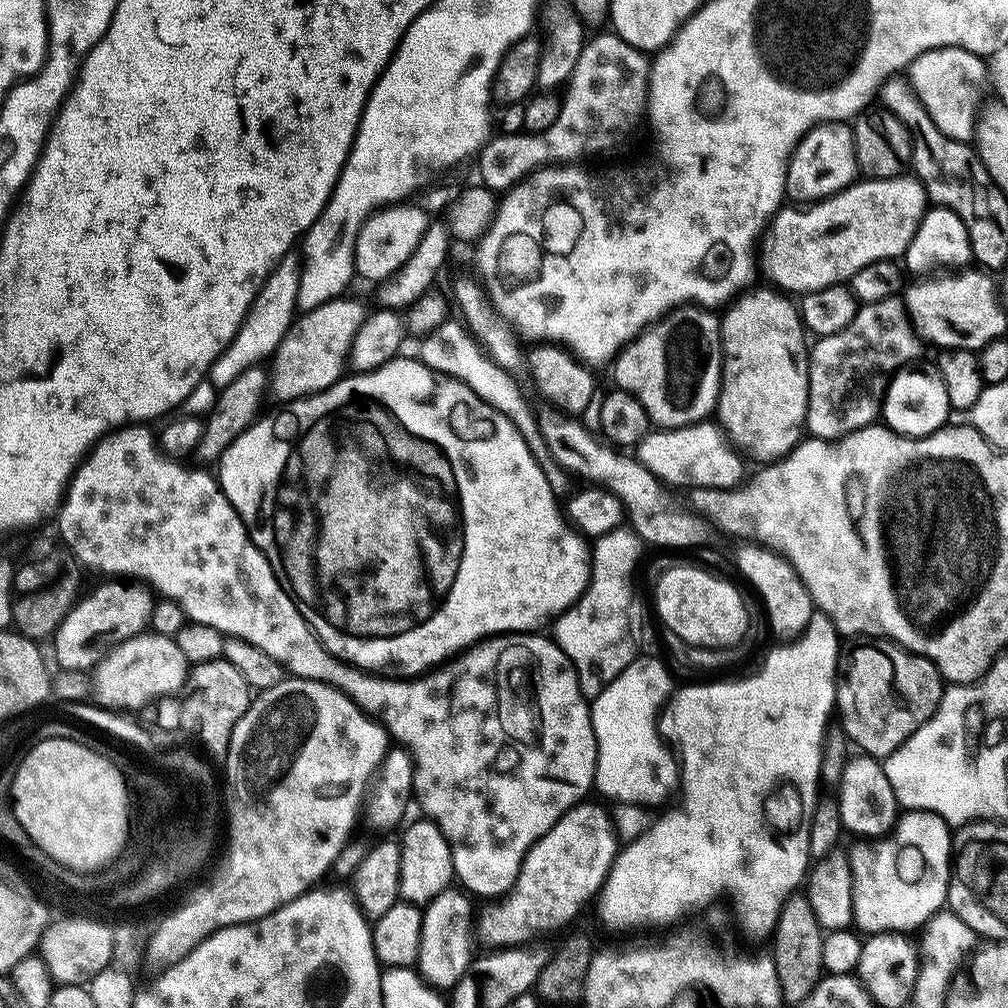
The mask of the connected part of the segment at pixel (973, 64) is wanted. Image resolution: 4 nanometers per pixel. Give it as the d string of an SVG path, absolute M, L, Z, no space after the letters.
M931 48L912 60L906 69L906 79L942 134L965 142L975 137L982 112L980 103L984 100L984 91L990 88L985 57L976 56L965 48Z

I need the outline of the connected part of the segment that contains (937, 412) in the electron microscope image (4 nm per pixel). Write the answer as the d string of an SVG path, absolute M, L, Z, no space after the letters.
M921 359L893 372L888 388L884 392L884 403L880 405L879 415L883 423L896 432L899 436L928 436L939 428L945 427L949 423L948 415L948 395L946 394L946 382L942 382L942 374L935 363Z

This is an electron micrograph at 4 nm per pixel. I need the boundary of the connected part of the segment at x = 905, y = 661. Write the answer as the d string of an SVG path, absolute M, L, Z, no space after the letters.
M862 636L849 644L852 645L849 648L847 645L840 654L836 685L838 720L849 741L855 747L857 744L861 753L873 758L883 758L898 750L898 746L902 746L902 742L906 742L906 738L910 738L910 734L914 734L918 726L922 726L936 713L946 684L932 660L927 660L916 652L909 652L887 638Z

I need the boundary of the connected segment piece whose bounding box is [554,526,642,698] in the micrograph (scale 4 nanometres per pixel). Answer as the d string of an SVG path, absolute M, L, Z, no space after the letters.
M628 526L595 537L590 548L592 575L588 588L554 621L556 644L576 667L576 677L585 697L595 698L634 659L634 644L628 641L628 603L632 600L632 575L640 560L640 548L640 537Z

